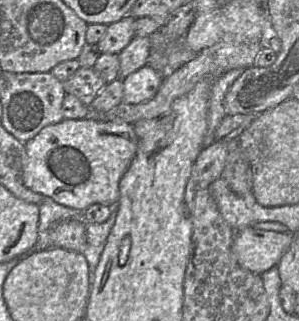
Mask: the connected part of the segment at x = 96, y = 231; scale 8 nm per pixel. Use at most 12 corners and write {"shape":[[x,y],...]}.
{"shape":[[117,207],[103,223],[87,223],[87,246],[83,252],[92,285],[95,270],[109,233]]}

